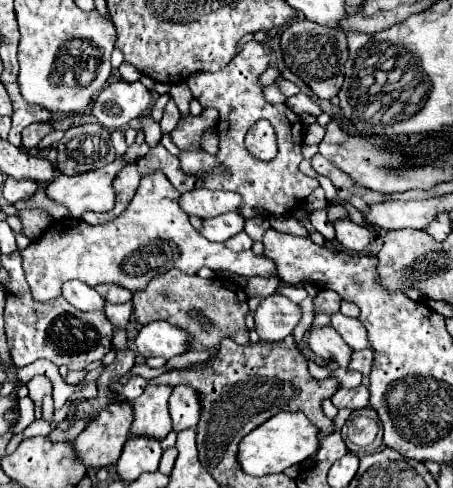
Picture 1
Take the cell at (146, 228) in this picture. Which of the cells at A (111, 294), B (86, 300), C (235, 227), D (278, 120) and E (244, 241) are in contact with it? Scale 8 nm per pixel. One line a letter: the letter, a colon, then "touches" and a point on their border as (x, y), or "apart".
A: touches (115, 284)
B: touches (77, 280)
C: touches (209, 240)
D: touches (165, 178)
E: touches (234, 250)

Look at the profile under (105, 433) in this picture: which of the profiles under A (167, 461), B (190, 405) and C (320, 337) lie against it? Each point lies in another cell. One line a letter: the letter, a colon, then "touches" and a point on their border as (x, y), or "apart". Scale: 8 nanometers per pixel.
A: apart
B: apart
C: apart

